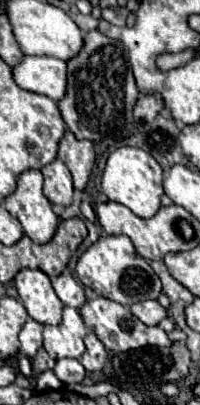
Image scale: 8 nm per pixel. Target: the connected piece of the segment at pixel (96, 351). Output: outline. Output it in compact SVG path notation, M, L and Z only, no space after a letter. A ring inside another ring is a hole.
M94 332L86 334L84 344L86 344L86 352L84 352L82 358L80 358L82 366L84 366L88 372L98 372L98 370L102 370L104 364L106 364L106 358L108 358L104 344L96 338Z

